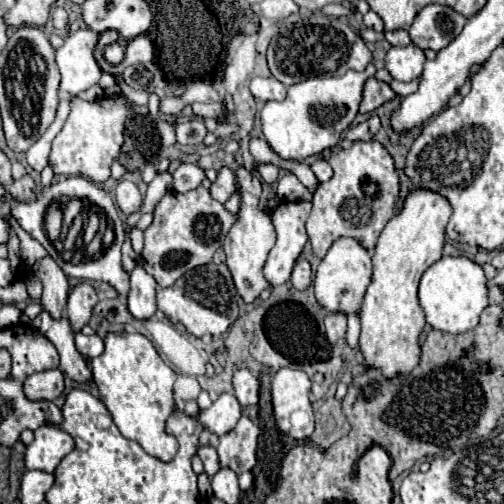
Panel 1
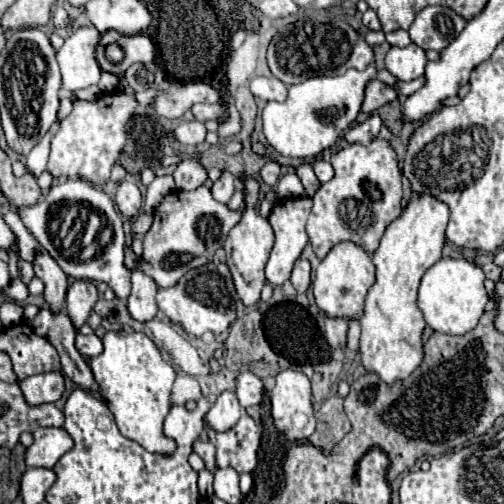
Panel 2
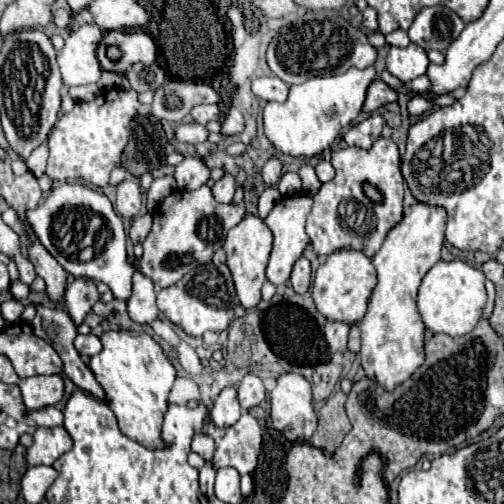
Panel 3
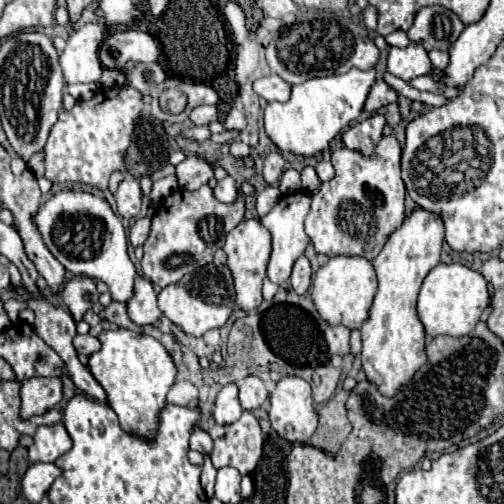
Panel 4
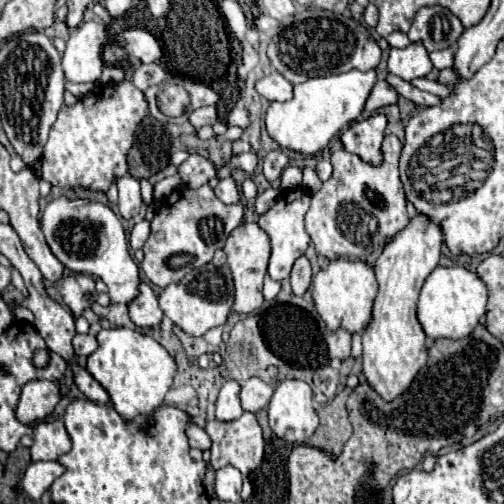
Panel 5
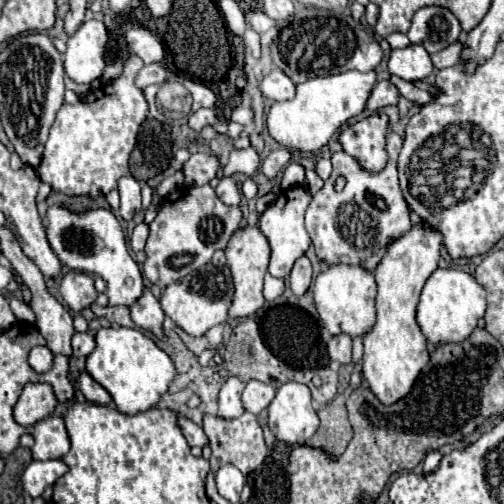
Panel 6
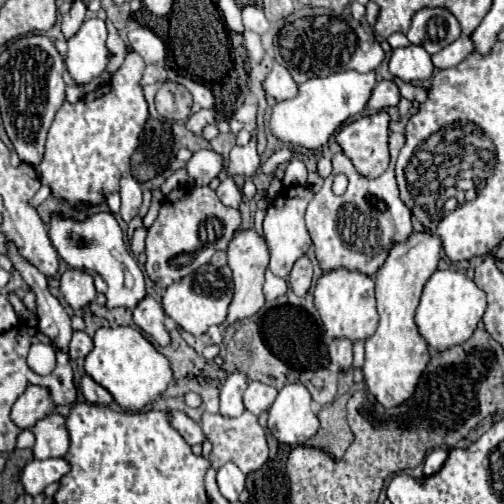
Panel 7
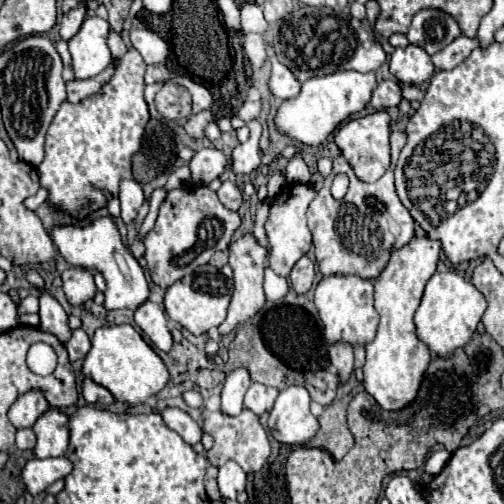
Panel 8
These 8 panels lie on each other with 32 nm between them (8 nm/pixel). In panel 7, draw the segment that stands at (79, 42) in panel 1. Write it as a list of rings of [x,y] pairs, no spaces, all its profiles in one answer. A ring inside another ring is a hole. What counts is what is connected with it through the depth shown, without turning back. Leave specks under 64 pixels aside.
[[[100,18],[84,20],[80,30],[68,40],[66,68],[74,82],[84,84],[106,70],[110,62],[110,50],[106,48],[108,28]]]

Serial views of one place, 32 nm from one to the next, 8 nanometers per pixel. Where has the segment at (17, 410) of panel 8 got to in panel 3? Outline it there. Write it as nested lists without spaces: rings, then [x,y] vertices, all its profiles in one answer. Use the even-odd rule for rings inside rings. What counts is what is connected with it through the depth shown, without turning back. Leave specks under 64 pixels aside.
[[[32,376],[20,382],[22,400],[26,406],[26,412],[42,410],[46,406],[54,406],[62,400],[64,382],[60,376]]]

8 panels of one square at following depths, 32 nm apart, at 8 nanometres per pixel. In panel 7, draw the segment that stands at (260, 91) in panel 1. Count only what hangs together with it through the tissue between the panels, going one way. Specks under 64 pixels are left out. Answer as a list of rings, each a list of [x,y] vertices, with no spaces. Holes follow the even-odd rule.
[[[274,64],[272,72],[264,82],[264,88],[266,88],[266,94],[272,96],[274,100],[288,100],[288,98],[294,98],[298,92],[296,80],[292,80],[292,74],[280,64]]]

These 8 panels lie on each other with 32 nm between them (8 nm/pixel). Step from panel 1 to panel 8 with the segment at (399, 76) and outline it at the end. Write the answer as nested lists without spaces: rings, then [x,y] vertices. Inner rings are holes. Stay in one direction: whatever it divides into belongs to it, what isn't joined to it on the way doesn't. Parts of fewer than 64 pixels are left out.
[[[406,46],[396,48],[390,58],[390,72],[402,82],[410,86],[420,86],[428,82],[434,74],[434,64],[428,52],[420,46]]]

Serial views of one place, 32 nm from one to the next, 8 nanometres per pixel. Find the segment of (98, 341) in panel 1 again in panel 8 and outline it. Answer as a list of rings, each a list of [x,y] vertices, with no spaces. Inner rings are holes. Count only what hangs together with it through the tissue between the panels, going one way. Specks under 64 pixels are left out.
[[[82,328],[72,330],[72,336],[70,336],[66,348],[68,348],[68,358],[70,358],[70,362],[82,360],[82,358],[88,354],[88,350],[90,350],[90,338],[86,336],[86,332],[84,332]]]

